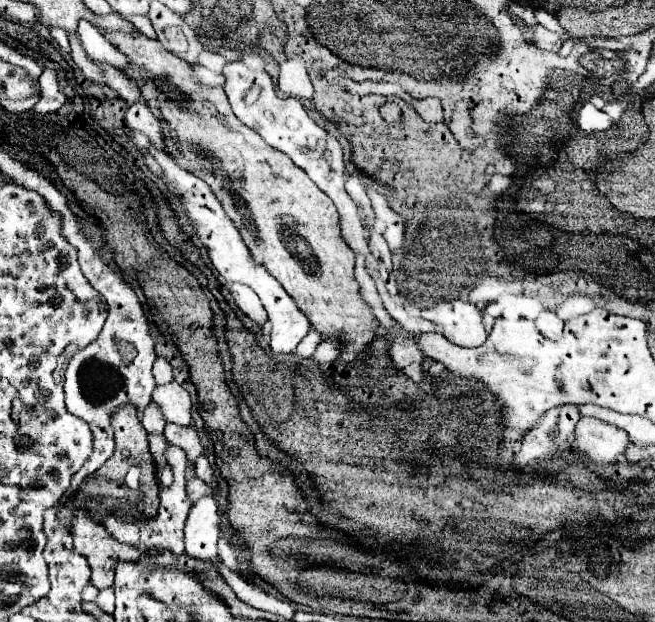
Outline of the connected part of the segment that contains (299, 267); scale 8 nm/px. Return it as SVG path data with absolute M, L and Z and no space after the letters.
M103 33L105 39L127 55L129 63L125 69L119 69L123 75L133 79L147 107L161 123L161 133L165 139L167 153L177 161L177 165L199 179L203 179L225 213L239 229L243 243L247 245L253 261L267 267L267 271L283 285L283 289L293 297L301 313L309 319L311 329L321 333L321 337L341 337L343 349L339 361L357 363L365 359L369 347L377 335L377 319L359 293L359 283L355 281L355 253L341 239L339 215L329 197L301 171L289 157L285 157L275 147L269 147L257 131L243 125L231 111L227 95L221 87L201 85L193 73L191 65L175 57L161 47L155 39L145 37L143 33Z

